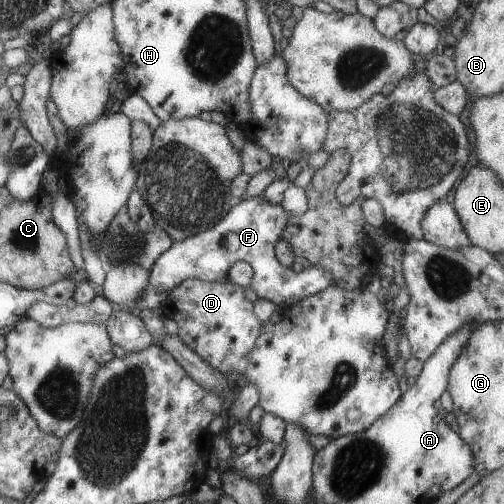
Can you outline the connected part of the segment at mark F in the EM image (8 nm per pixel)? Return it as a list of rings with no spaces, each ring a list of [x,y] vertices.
[[[262,194],[239,200],[221,220],[211,228],[180,241],[172,241],[169,248],[151,263],[148,282],[136,302],[136,308],[155,310],[165,302],[169,291],[185,279],[221,281],[237,261],[252,266],[252,290],[258,298],[270,300],[280,311],[286,310],[302,298],[335,285],[332,276],[317,265],[295,273],[284,267],[274,255],[274,244],[285,228],[288,212],[279,203],[271,204]]]

